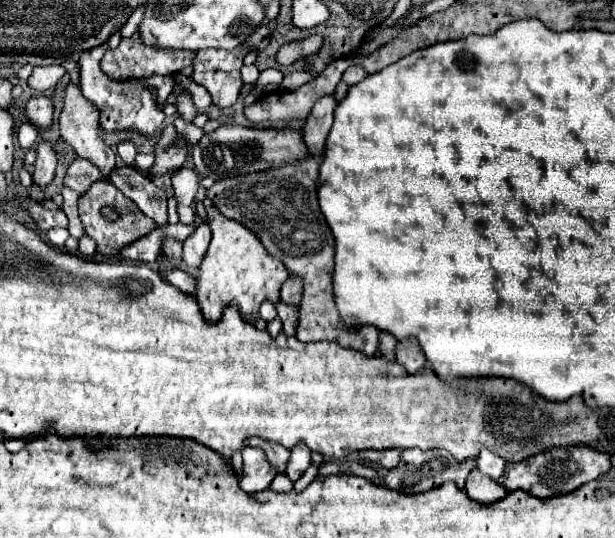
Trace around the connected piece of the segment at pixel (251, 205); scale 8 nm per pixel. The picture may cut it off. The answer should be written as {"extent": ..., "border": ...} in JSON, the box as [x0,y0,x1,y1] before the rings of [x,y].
{"extent":[207,156,379,356],"border":[[[307,156],[301,160],[301,164],[289,164],[283,168],[271,168],[265,172],[217,180],[223,184],[207,190],[207,196],[211,194],[213,204],[219,208],[223,216],[249,228],[261,240],[263,248],[285,264],[289,274],[299,276],[303,280],[303,298],[299,304],[299,324],[295,334],[301,342],[333,340],[345,348],[355,348],[365,356],[373,356],[377,352],[379,332],[373,326],[349,330],[335,310],[331,288],[333,234],[317,204],[315,190],[317,174],[319,174],[317,158]]]}

